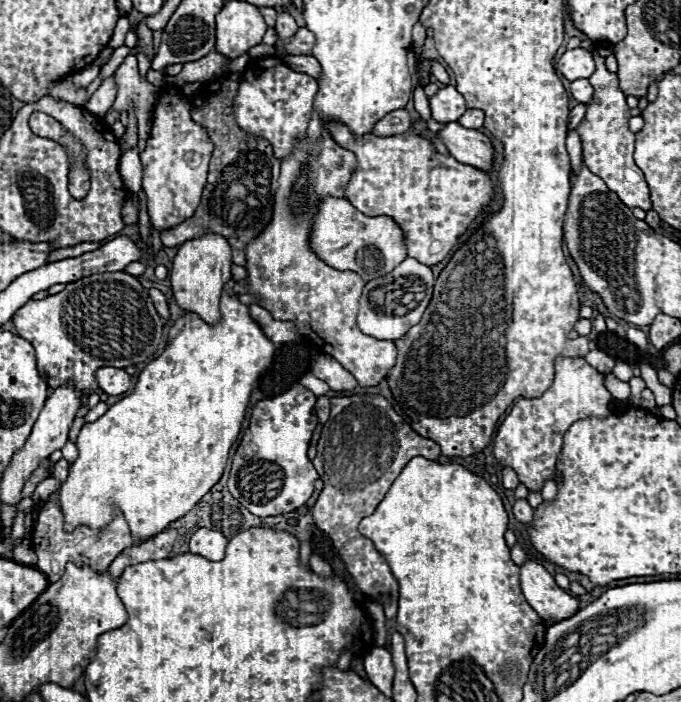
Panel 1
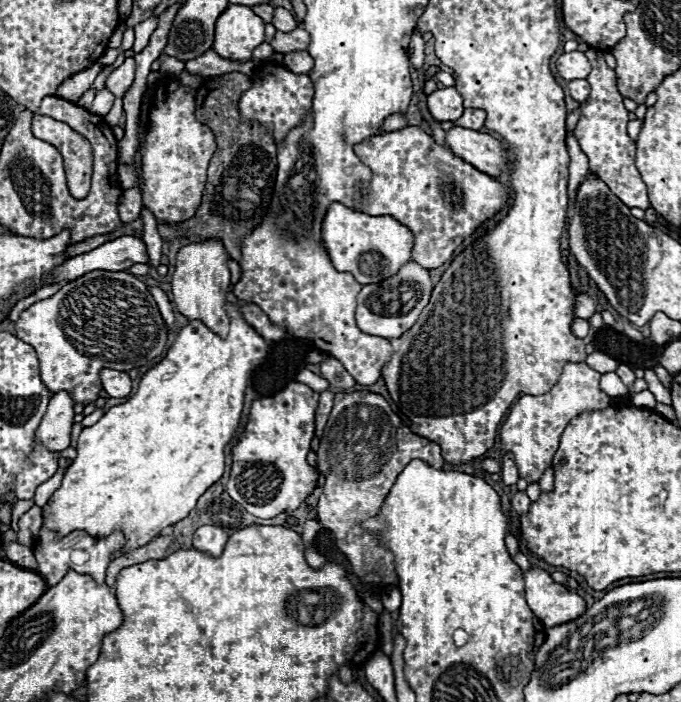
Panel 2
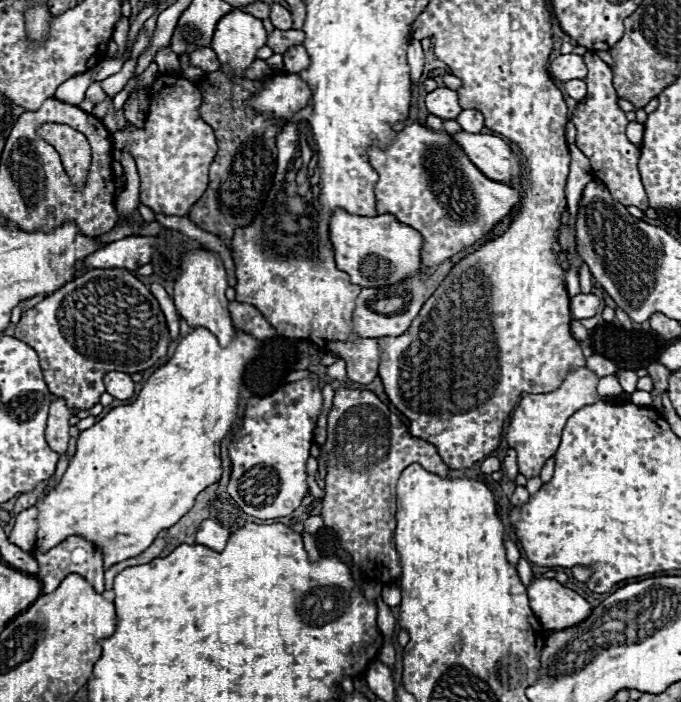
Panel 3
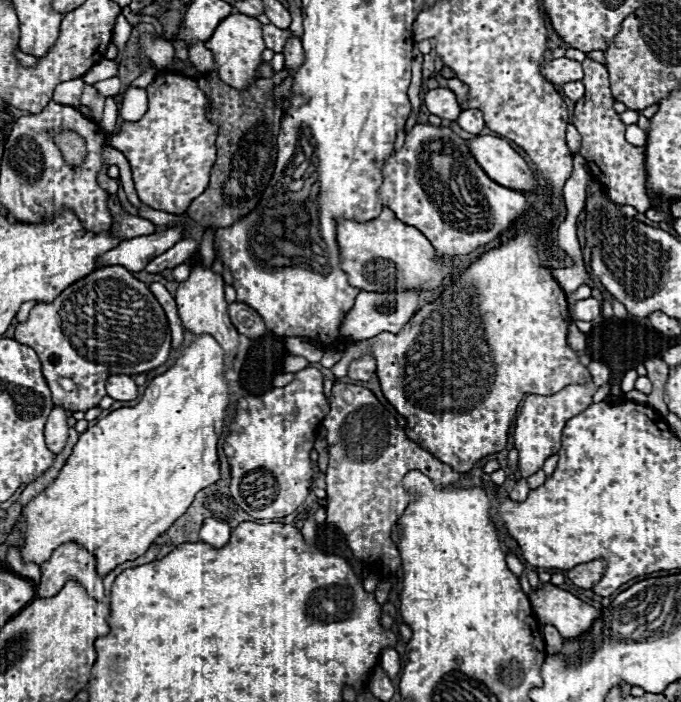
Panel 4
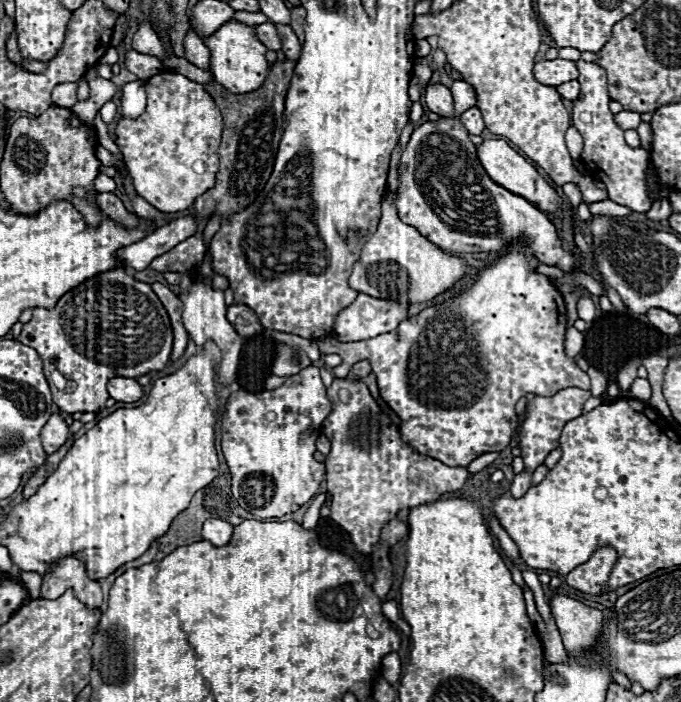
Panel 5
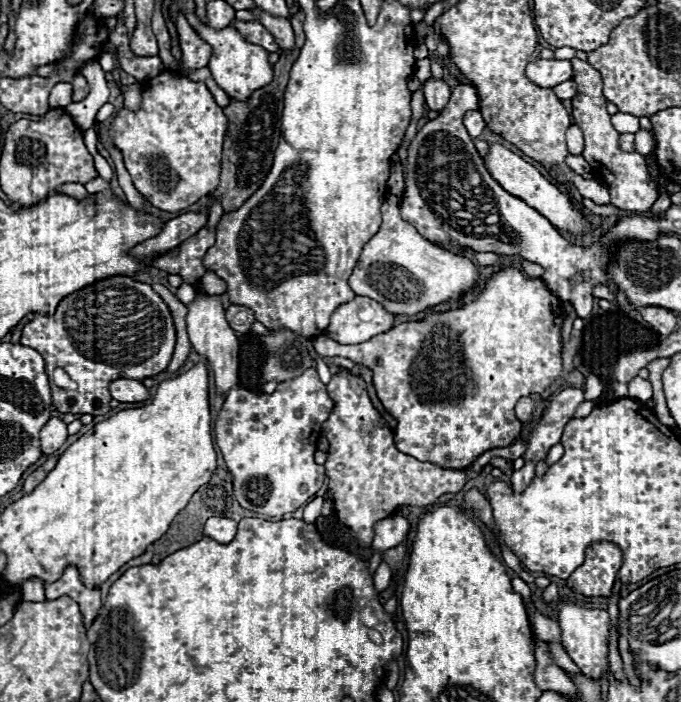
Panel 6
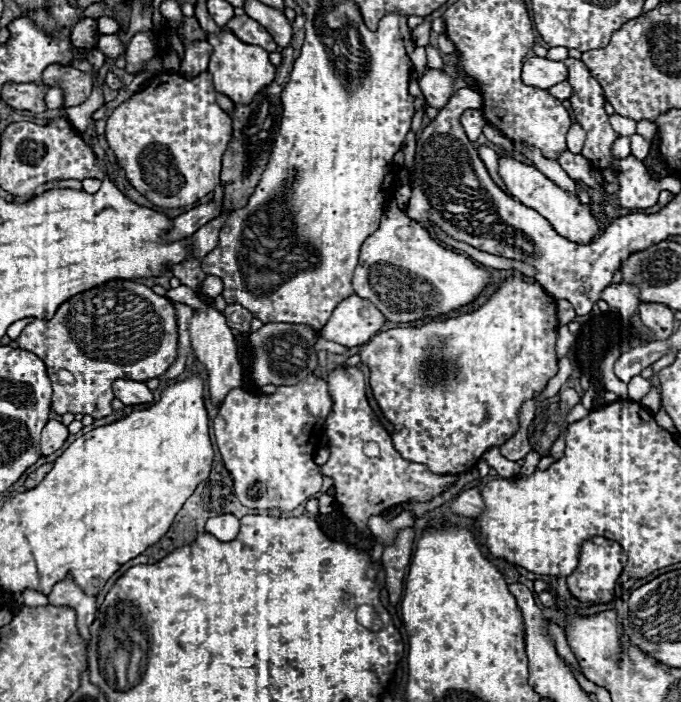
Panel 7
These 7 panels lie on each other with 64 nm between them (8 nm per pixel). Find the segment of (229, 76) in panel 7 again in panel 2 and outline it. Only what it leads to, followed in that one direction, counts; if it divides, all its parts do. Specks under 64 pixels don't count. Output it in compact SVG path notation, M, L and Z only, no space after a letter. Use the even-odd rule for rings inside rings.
M228 4L216 20L214 50L228 60L250 60L252 50L264 42L264 20L250 6Z

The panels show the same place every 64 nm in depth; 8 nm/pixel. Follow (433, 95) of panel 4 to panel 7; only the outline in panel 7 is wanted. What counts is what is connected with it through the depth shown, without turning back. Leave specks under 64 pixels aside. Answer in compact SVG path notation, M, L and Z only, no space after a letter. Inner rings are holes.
M428 70L420 78L420 88L428 106L432 108L444 108L454 92L452 78L446 72L438 72L438 70Z

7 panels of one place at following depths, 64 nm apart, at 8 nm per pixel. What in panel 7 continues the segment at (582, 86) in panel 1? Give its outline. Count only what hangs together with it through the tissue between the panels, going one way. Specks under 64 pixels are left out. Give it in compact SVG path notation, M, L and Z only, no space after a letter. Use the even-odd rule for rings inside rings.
M560 82L560 84L556 84L556 86L552 86L550 88L550 94L554 96L554 98L558 98L558 100L568 100L570 96L572 96L572 86L570 86L570 82Z

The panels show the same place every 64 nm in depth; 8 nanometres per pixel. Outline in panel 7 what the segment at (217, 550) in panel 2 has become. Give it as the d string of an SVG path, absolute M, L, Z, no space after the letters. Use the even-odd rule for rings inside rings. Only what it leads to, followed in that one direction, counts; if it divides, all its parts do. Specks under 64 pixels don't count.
M224 514L224 516L214 516L206 522L206 532L216 536L220 542L230 542L238 536L240 530L240 520L232 514Z

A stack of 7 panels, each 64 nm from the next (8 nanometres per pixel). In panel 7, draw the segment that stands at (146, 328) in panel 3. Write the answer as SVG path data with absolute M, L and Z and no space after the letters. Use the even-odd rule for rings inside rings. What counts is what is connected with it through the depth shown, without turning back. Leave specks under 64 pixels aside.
M110 280L88 292L80 292L68 298L56 312L52 320L34 320L28 324L22 334L18 336L18 346L24 350L34 352L46 364L54 394L52 394L52 410L56 414L88 414L92 418L104 418L112 414L110 402L114 400L112 382L118 378L124 380L138 380L146 382L150 378L162 376L170 364L176 360L178 348L178 326L176 326L176 312L172 302L164 296L152 292L152 288L144 284L136 284L132 280ZM66 368L74 376L74 386L60 384L56 372Z

